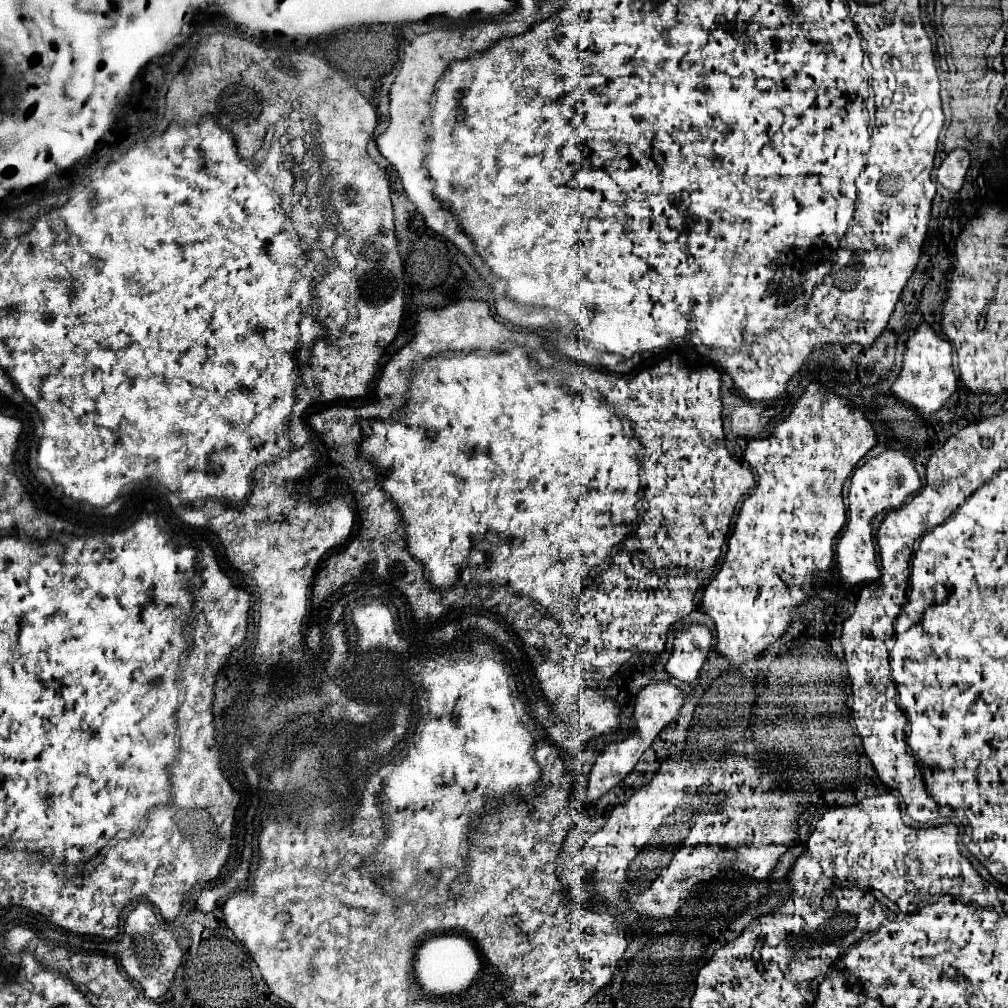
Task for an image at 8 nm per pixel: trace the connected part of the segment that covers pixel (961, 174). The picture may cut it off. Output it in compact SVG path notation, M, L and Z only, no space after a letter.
M965 149L951 151L937 169L937 181L951 193L957 193L965 181L965 173L969 169L969 153Z

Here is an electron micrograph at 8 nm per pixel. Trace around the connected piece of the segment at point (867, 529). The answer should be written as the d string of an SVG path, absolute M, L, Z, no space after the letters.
M883 451L877 457L869 459L865 465L857 467L851 477L851 487L848 495L848 521L845 533L841 535L837 549L839 549L839 565L837 573L843 583L861 583L871 577L877 581L881 577L877 567L877 553L875 553L875 519L881 513L889 513L899 509L911 493L921 489L919 473L915 471L913 459L903 451Z

